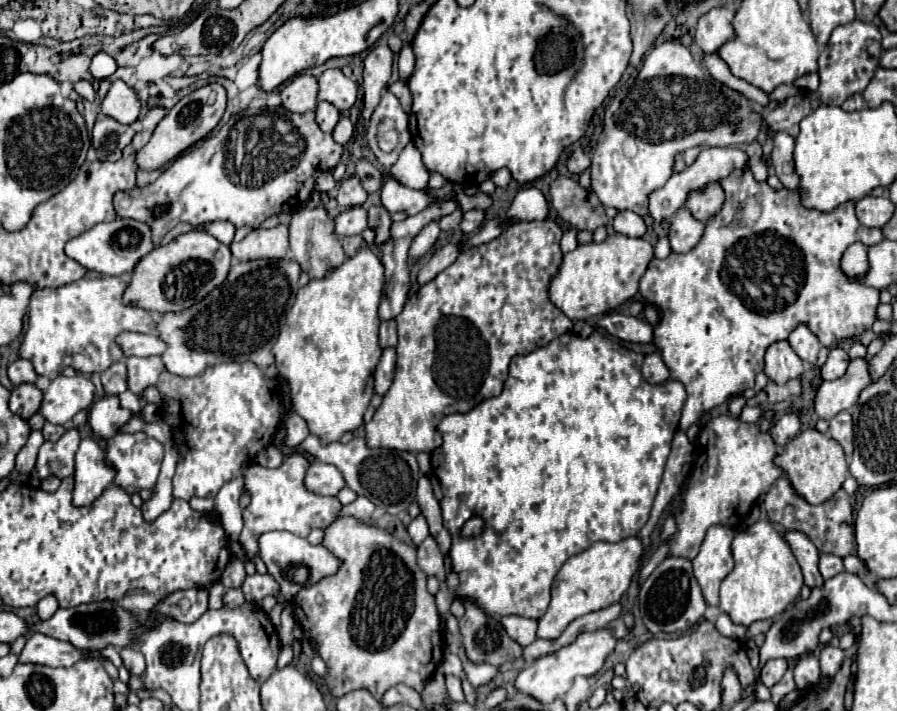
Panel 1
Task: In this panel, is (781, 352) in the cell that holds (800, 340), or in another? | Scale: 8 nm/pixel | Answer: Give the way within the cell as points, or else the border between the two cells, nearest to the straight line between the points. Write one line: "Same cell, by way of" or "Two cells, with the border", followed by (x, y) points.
Two cells, with the border (788, 340), (792, 349), (798, 354), (798, 357), (807, 365)

